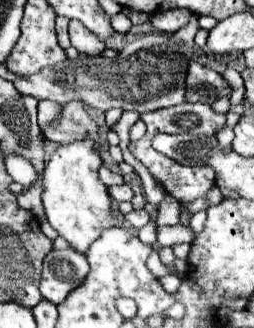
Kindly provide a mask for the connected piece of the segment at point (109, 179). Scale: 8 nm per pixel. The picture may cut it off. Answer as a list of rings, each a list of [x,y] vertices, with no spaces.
[[[101,167],[101,171],[99,171],[99,177],[101,177],[101,181],[107,185],[107,187],[111,187],[111,185],[121,185],[121,183],[125,183],[125,179],[121,177],[121,175],[117,175],[117,173],[113,173],[113,171],[109,171],[107,167]]]

